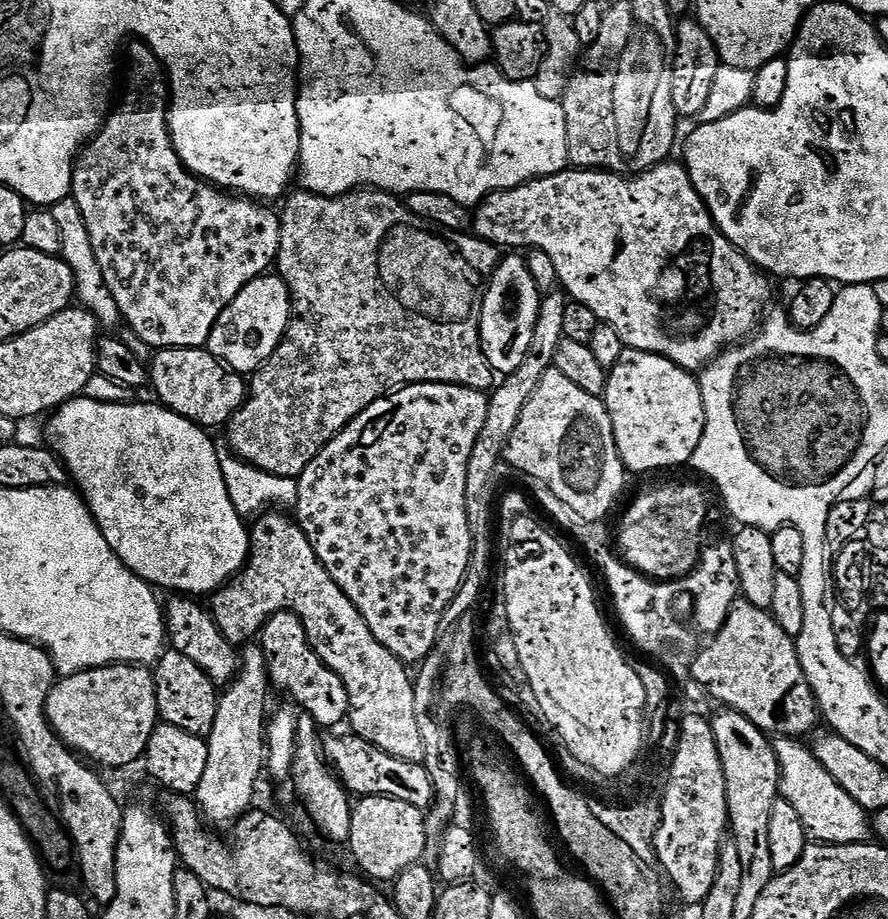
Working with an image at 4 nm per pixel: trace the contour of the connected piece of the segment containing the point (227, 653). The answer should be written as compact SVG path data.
M176 594L171 597L172 601L163 605L164 626L166 629L166 640L170 645L171 651L178 654L186 654L190 662L195 662L211 678L212 683L217 686L227 686L240 672L241 653L237 645L229 642L226 634L218 630L214 622L211 611L204 608L199 599L193 598L187 594Z

